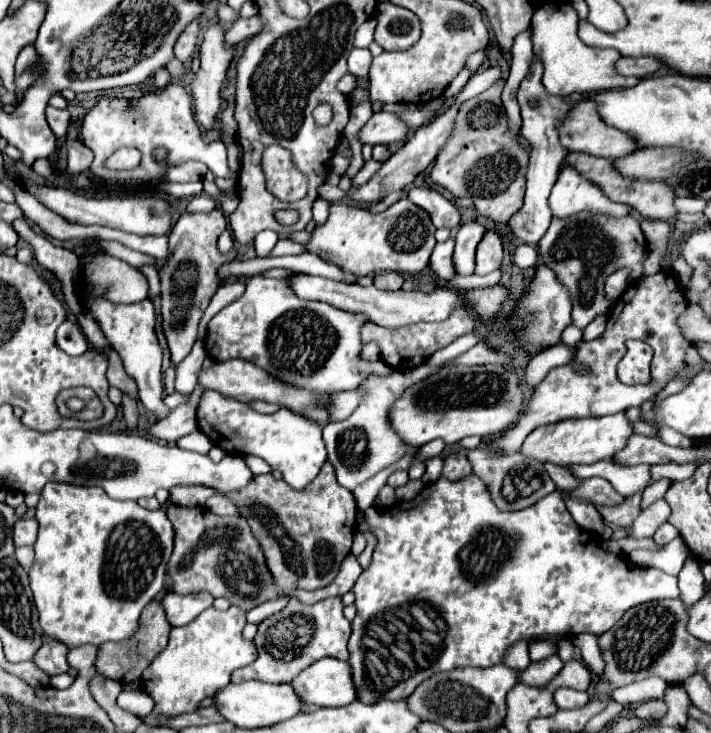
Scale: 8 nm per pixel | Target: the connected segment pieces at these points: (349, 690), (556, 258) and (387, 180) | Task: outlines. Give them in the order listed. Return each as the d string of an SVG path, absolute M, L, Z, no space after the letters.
M337 658L317 660L291 684L305 704L339 708L359 698L351 676L351 664L339 662Z
M573 214L571 218L553 218L547 234L539 242L541 262L555 270L557 278L569 288L573 300L573 324L577 328L585 328L595 316L607 314L613 302L603 296L603 284L609 274L619 268L631 270L631 280L643 276L643 262L647 260L647 240L639 228L639 220L633 216L627 218L607 218L605 214Z
M449 106L441 116L437 116L433 122L417 128L411 138L405 142L403 148L399 148L383 166L381 170L377 171L377 174L365 184L361 186L359 190L355 190L351 194L351 200L355 200L357 204L371 204L371 202L379 202L381 198L385 198L387 194L391 192L397 192L397 190L403 190L407 186L413 184L413 180L417 178L419 172L423 172L433 160L435 156L439 154L439 150L447 144L449 136L451 136L451 130L453 130L453 124L455 124L455 114L459 112L461 106Z

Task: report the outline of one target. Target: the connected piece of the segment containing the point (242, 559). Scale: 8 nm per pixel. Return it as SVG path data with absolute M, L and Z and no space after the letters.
M169 504L167 516L175 526L175 550L169 560L169 574L177 594L209 592L213 598L227 598L233 606L249 612L251 608L281 596L275 586L263 550L243 516L217 516L207 508L181 508Z

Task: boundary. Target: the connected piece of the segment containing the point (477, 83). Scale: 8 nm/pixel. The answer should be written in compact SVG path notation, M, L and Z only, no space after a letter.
M499 66L495 68L487 68L483 72L477 72L471 76L471 80L467 82L467 86L461 90L461 94L457 96L457 100L453 100L453 104L459 104L463 100L469 100L473 96L479 96L481 92L485 92L489 86L493 86L499 78L503 76L503 70Z

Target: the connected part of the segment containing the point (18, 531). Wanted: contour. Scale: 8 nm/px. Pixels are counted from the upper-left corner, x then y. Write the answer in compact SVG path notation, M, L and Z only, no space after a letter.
M19 518L13 528L13 538L15 546L31 546L37 538L37 520L35 518Z

